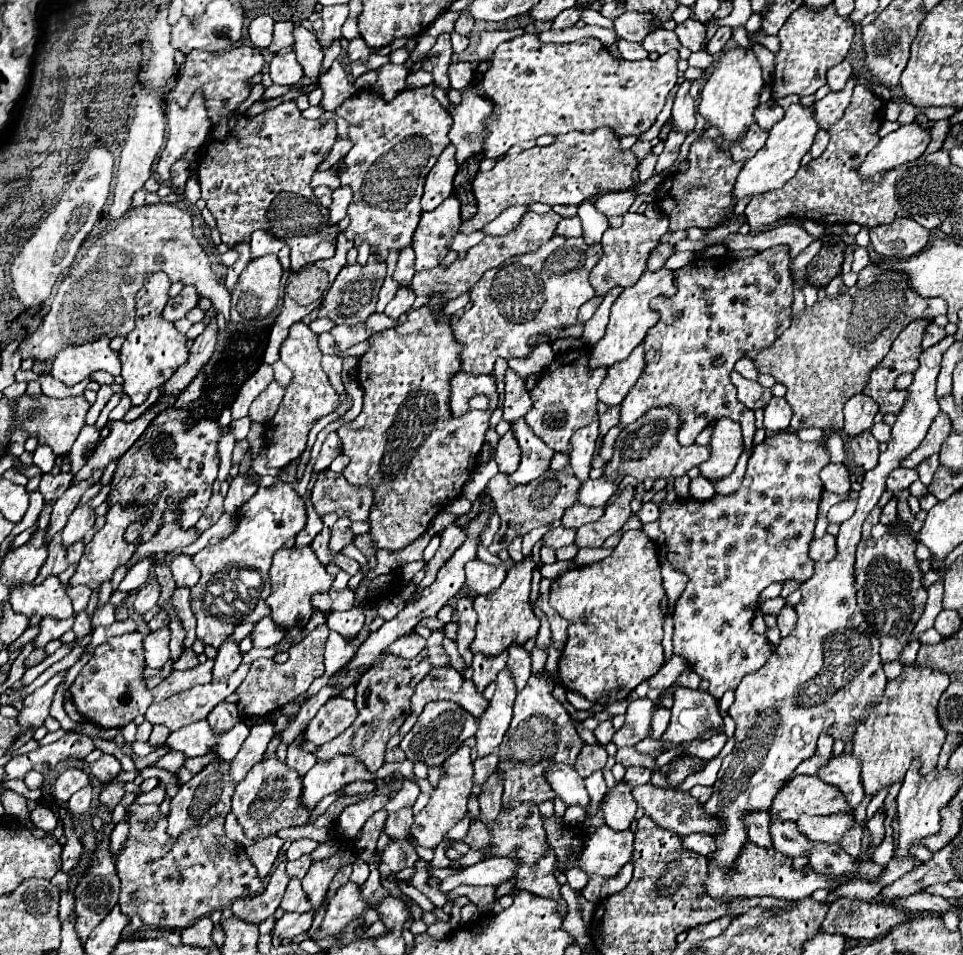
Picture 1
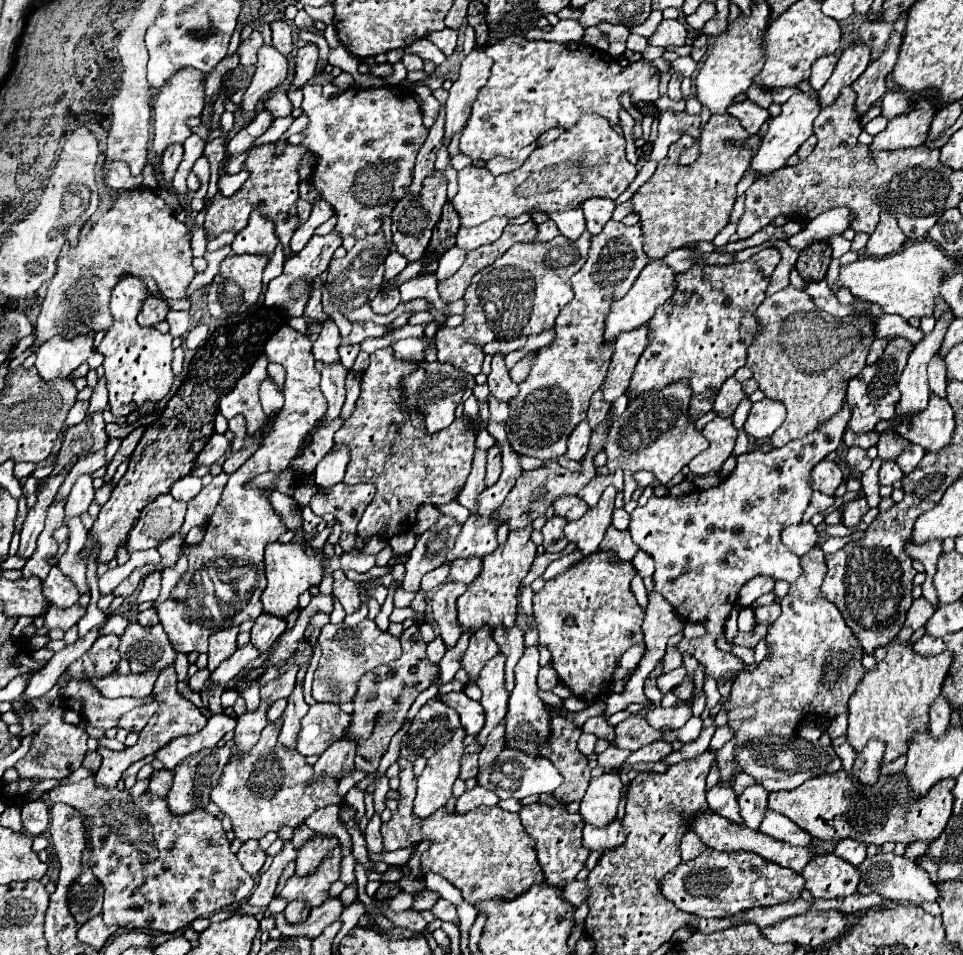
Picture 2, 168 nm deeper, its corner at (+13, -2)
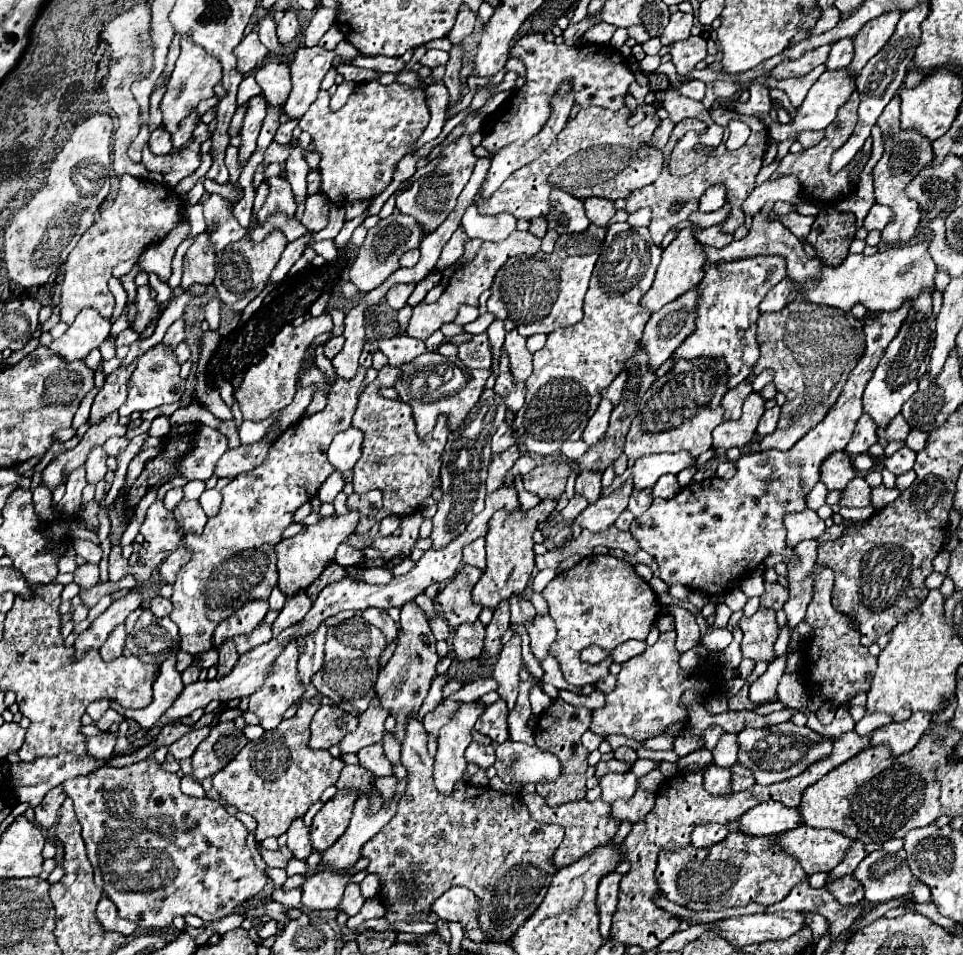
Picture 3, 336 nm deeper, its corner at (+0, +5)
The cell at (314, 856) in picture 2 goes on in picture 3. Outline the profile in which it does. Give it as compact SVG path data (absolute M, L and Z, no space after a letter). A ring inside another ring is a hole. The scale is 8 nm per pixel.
M338 791L336 797L324 803L324 807L316 813L310 827L310 841L314 851L326 851L346 831L354 801L356 791Z

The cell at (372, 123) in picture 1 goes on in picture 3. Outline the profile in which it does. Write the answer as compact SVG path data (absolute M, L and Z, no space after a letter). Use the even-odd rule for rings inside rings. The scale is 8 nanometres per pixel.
M368 81L358 83L348 103L338 111L332 111L328 101L330 93L320 89L318 99L300 119L302 131L312 135L312 141L322 155L320 191L334 203L354 201L354 197L370 201L392 183L398 161L416 153L414 143L430 121L426 95L422 89L404 83L382 85L378 81Z

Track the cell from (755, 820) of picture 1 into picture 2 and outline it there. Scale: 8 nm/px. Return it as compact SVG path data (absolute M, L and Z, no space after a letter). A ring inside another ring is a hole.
M715 784L707 790L707 804L711 812L717 812L719 816L725 816L727 820L733 820L735 824L743 824L737 804L737 794L729 784Z

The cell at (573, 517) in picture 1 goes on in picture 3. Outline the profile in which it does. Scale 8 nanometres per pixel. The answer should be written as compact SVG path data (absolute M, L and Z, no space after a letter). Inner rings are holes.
M580 473L576 477L576 493L586 497L588 503L596 503L600 499L600 473Z

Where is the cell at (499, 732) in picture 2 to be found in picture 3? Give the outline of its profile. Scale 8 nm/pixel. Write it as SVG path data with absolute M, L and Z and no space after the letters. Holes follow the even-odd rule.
M520 683L520 695L516 701L516 707L508 715L508 731L510 731L510 741L524 741L526 745L534 745L534 731L526 725L532 709L528 701L528 689L532 683Z

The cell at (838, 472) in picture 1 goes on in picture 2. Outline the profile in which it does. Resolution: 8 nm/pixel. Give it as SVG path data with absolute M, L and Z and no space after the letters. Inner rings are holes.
M821 460L811 474L811 488L819 490L823 494L833 496L833 492L837 490L837 486L843 482L843 474L839 470L839 466L835 462L829 460Z

